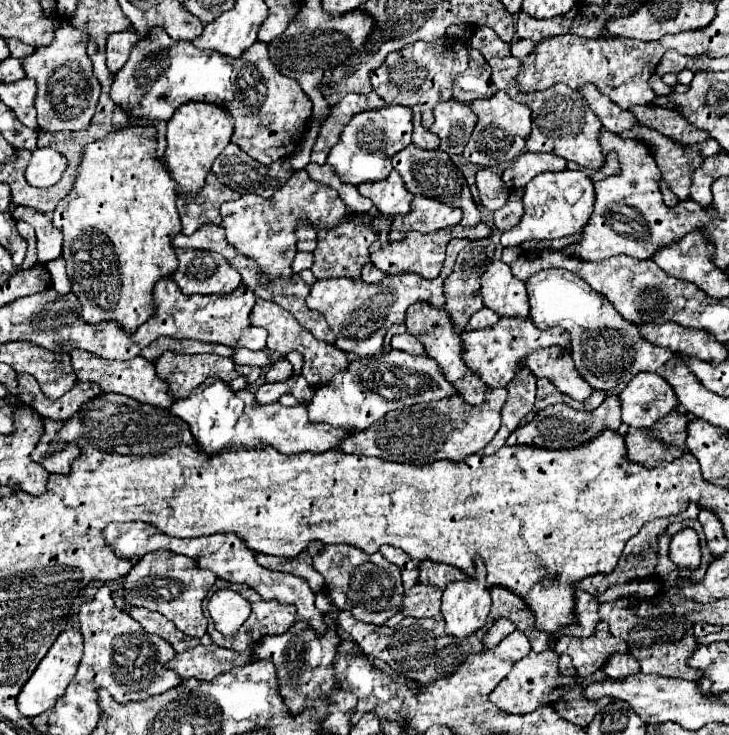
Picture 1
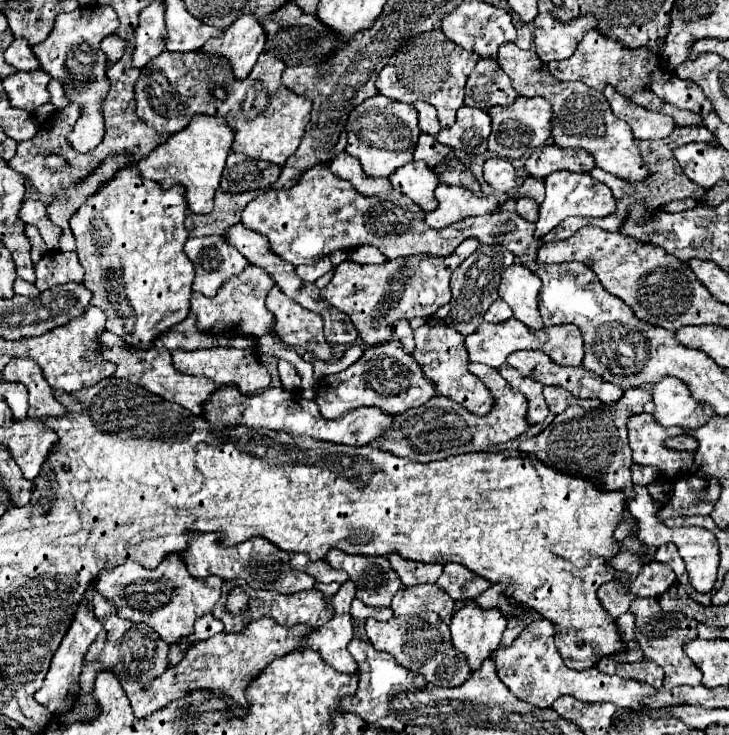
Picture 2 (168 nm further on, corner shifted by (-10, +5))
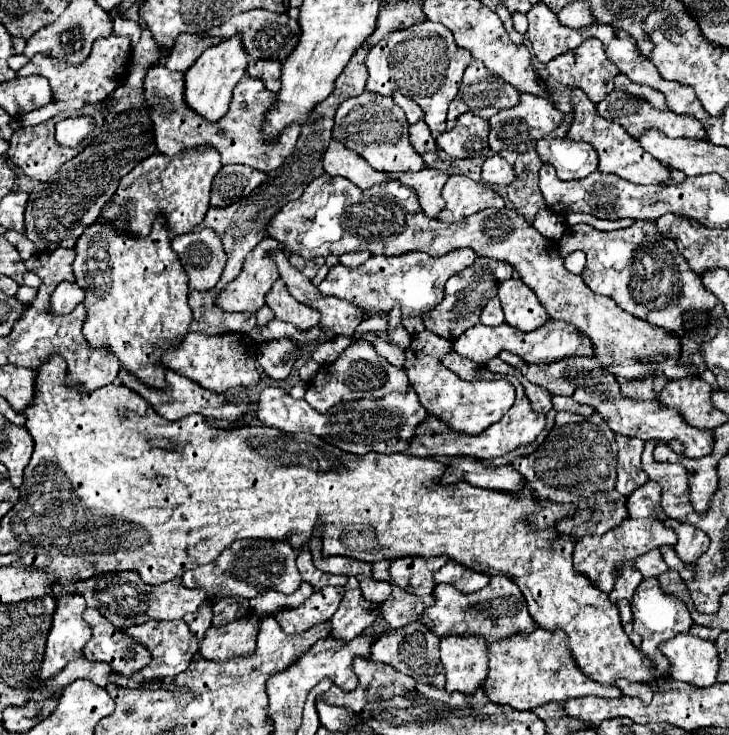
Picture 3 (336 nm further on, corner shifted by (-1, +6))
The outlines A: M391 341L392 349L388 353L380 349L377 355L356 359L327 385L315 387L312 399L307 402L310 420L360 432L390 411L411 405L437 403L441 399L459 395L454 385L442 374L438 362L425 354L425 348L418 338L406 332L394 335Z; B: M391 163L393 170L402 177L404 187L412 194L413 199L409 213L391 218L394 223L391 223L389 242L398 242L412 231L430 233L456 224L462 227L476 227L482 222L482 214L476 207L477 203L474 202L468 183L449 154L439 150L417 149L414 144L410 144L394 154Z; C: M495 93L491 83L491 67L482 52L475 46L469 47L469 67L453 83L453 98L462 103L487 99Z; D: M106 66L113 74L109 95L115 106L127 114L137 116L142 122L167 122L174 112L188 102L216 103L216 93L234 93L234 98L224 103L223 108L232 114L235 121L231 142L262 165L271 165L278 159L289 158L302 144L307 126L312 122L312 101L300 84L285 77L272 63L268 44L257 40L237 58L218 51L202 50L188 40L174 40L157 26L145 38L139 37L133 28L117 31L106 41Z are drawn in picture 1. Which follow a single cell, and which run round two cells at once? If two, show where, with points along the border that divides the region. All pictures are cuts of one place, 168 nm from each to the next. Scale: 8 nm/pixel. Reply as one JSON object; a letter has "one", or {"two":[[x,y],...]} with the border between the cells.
{"A":{"two":[[392,349],[405,350],[411,354],[424,354]]},"B":{"two":[[413,196],[422,194],[458,208],[462,214],[459,223]]},"C":"one","D":{"two":[[139,37],[130,48],[128,57],[121,67],[112,73]]}}

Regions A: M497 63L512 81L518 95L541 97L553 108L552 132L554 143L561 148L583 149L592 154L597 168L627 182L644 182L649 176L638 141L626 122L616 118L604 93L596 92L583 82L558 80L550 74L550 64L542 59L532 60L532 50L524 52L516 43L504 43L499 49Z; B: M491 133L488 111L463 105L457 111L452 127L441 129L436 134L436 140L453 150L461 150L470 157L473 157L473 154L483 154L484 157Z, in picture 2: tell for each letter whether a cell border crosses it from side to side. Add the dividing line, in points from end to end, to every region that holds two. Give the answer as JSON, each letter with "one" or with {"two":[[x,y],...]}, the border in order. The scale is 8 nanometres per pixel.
{"A":"one","B":"one"}

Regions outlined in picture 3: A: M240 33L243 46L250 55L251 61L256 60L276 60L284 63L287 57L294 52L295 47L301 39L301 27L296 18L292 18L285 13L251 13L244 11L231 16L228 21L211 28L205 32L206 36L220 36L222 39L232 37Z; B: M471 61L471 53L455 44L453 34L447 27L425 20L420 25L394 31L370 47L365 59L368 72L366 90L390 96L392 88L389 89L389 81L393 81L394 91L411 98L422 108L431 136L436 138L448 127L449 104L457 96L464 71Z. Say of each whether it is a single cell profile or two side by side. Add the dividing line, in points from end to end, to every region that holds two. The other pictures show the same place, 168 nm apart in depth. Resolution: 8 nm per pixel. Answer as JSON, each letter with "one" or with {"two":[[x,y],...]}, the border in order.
{"A":"one","B":"one"}

